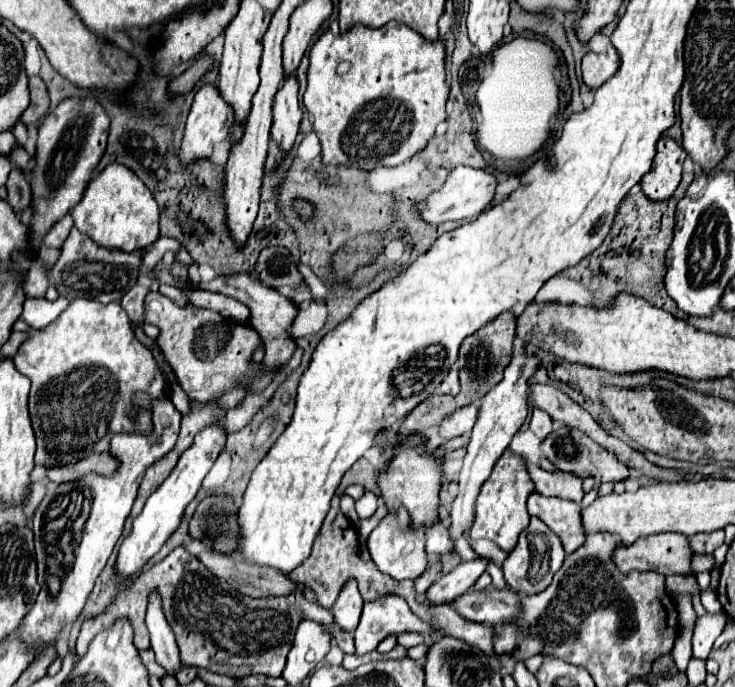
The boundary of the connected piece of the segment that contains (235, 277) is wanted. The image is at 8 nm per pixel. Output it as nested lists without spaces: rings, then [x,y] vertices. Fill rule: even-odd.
[[[160,260],[160,262],[154,266],[154,276],[158,278],[160,284],[170,284],[170,286],[178,286],[178,288],[192,288],[192,290],[220,292],[220,294],[224,294],[224,296],[230,296],[230,298],[236,298],[236,300],[244,302],[244,304],[254,312],[254,324],[252,324],[254,330],[256,330],[256,332],[262,336],[262,340],[266,342],[264,368],[268,368],[268,372],[270,372],[272,368],[276,370],[280,364],[286,364],[286,362],[290,360],[296,344],[294,344],[294,340],[290,338],[288,330],[290,330],[292,320],[294,320],[294,316],[296,316],[296,312],[298,312],[296,306],[290,302],[290,298],[280,296],[280,294],[278,294],[276,290],[272,290],[272,288],[266,288],[262,282],[258,282],[258,280],[256,280],[254,276],[250,276],[250,274],[220,274],[216,280],[212,280],[212,282],[208,282],[208,284],[204,284],[204,282],[200,282],[200,284],[192,284],[192,282],[180,284],[180,282],[172,276],[170,264],[164,262],[164,260]]]

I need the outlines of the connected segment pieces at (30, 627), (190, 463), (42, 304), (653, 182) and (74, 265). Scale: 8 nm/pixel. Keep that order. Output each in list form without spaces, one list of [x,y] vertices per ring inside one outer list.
[[[136,392],[132,396],[132,410],[128,412],[130,420],[136,418],[138,408],[152,414],[152,430],[148,434],[118,432],[110,438],[108,452],[118,462],[116,472],[110,476],[90,472],[74,482],[62,482],[54,492],[44,496],[34,512],[32,532],[38,584],[42,590],[18,630],[20,636],[30,644],[48,646],[56,642],[62,626],[78,618],[88,594],[94,588],[94,580],[106,566],[106,560],[122,536],[124,522],[132,510],[146,468],[160,460],[178,440],[180,412],[168,398],[152,398],[146,392]]]
[[[216,420],[216,422],[208,424],[206,428],[202,428],[196,434],[192,446],[186,448],[182,452],[182,456],[178,458],[178,464],[172,470],[172,474],[148,498],[142,514],[138,518],[134,518],[132,534],[128,538],[124,538],[122,546],[120,546],[120,554],[118,554],[118,562],[116,562],[118,578],[128,578],[128,576],[136,574],[162,548],[162,544],[170,538],[170,534],[178,528],[178,524],[182,520],[182,514],[184,514],[184,508],[194,500],[202,480],[210,472],[210,468],[216,462],[216,458],[218,458],[220,450],[224,448],[224,444],[226,444],[224,420]]]
[[[32,298],[32,300],[26,300],[24,302],[24,312],[22,312],[22,318],[24,322],[30,326],[30,328],[46,328],[48,324],[52,324],[58,314],[62,312],[64,308],[64,302],[62,298],[54,300],[54,302],[48,302],[46,298]]]
[[[662,136],[656,146],[656,156],[652,170],[642,178],[642,192],[652,202],[668,200],[682,180],[682,164],[686,160],[686,150],[678,146],[672,138]]]
[[[72,228],[70,236],[62,244],[56,264],[50,268],[50,282],[54,282],[60,296],[68,300],[88,298],[102,304],[120,300],[132,286],[140,268],[140,252],[122,252],[118,248],[102,248],[94,244],[86,234]]]

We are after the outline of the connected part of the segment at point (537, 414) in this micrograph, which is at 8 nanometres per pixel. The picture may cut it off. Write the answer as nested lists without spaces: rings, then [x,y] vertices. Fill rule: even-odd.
[[[534,408],[532,420],[530,420],[530,430],[532,430],[540,440],[544,440],[544,438],[552,432],[552,420],[550,420],[550,416],[544,414],[540,408]]]

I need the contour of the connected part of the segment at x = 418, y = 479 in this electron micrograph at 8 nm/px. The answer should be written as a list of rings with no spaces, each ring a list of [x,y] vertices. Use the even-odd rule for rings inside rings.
[[[394,448],[398,454],[388,462],[388,468],[380,472],[378,486],[384,498],[384,504],[392,510],[396,502],[404,504],[412,516],[414,526],[432,526],[438,520],[438,492],[440,492],[440,478],[444,476],[440,470],[440,458],[434,458],[430,452],[418,454],[416,448]]]

